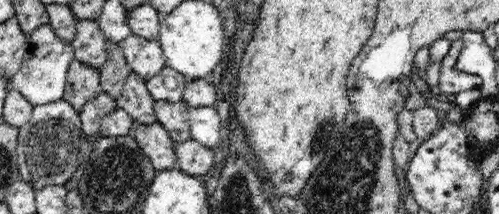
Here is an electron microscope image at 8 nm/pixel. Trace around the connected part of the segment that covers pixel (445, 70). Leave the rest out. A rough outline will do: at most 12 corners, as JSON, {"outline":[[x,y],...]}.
{"outline":[[462,39],[450,43],[441,61],[437,93],[479,89],[478,75],[455,66]]}

